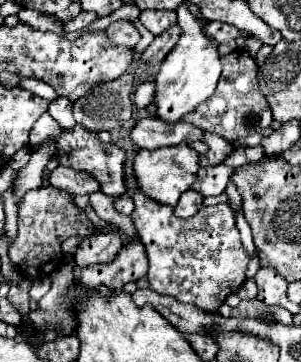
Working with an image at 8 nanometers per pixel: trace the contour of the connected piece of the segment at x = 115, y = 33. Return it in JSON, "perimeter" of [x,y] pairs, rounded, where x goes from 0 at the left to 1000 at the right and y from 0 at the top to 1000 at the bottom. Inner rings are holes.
{"perimeter":[[[419,55],[372,61],[372,66],[352,77],[352,94],[359,94],[359,110],[365,110],[372,122],[425,127],[425,133],[445,133],[452,116],[465,110],[465,94],[458,94],[458,83],[445,77],[445,66],[439,66],[439,61],[419,61]]]}

